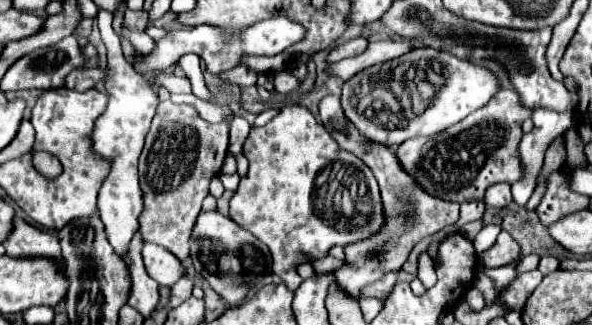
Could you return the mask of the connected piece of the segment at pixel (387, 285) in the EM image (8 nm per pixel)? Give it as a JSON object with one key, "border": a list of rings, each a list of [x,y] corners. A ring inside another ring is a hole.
{"border":[[[398,271],[386,273],[382,279],[374,281],[372,285],[366,285],[366,287],[360,291],[360,299],[364,299],[364,297],[374,297],[374,299],[386,301],[386,299],[392,295],[392,291],[394,291],[396,279],[398,279]]]}

